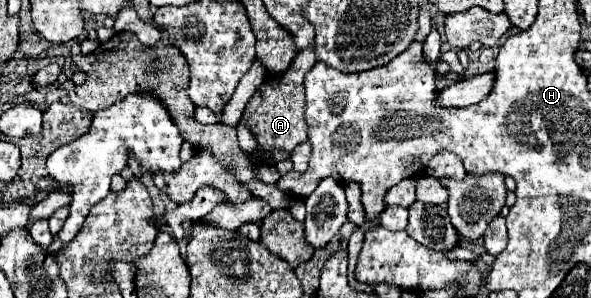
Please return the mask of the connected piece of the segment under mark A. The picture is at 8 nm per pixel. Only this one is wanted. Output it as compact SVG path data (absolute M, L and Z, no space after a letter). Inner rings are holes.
M314 41L296 55L286 73L274 75L262 83L258 93L248 101L244 119L250 131L256 135L260 147L260 159L266 159L274 149L292 151L296 145L306 141L306 121L304 121L304 75L314 67L316 51Z

